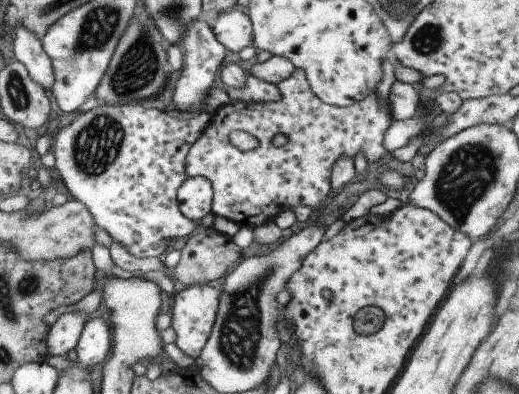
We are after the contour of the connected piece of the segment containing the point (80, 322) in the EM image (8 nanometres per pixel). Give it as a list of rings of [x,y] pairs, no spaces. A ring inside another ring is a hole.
[[[63,314],[53,325],[49,335],[49,355],[66,356],[76,350],[87,326],[87,315]]]

